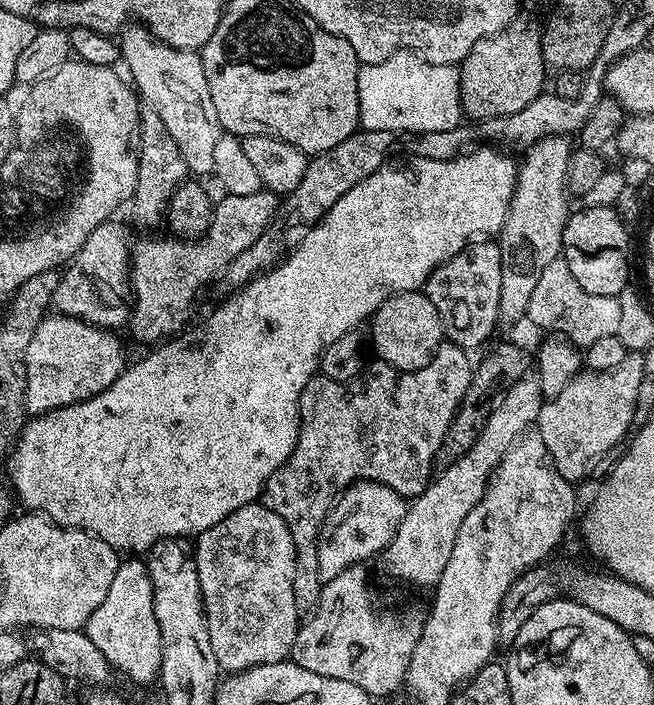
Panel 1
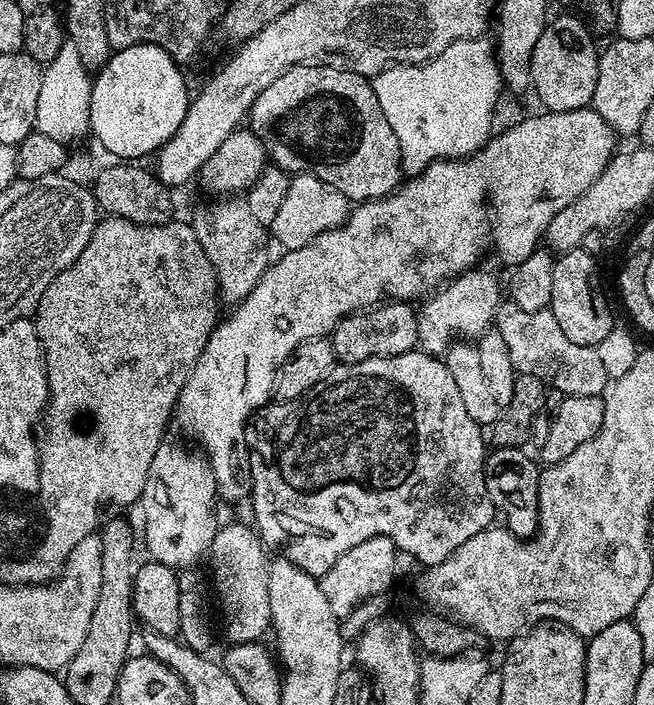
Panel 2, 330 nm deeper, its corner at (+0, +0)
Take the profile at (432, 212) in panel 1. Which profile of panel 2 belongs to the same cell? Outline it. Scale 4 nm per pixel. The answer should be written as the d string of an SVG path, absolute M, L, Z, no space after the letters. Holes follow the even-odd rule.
M591 106L541 113L541 116L528 116L510 125L505 132L497 131L471 156L436 160L420 175L405 179L389 196L357 203L344 223L318 234L318 238L306 246L287 249L281 260L273 259L258 286L212 329L186 386L182 386L174 420L180 423L182 431L197 440L195 443L210 461L221 501L247 501L251 497L252 475L244 427L253 412L273 399L276 375L303 340L327 337L342 318L381 303L385 299L384 292L389 292L392 295L389 297L396 302L412 302L415 296L427 297L445 282L479 265L476 263L480 260L480 251L487 246L491 232L496 239L497 254L509 266L520 264L536 251L554 214L566 210L570 202L594 186L617 151L617 137L612 127ZM488 192L492 192L492 220L484 209Z

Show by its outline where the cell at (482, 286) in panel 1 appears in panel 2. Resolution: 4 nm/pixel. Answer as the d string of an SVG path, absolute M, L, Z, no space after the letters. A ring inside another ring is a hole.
M489 330L475 342L453 343L446 353L446 363L450 374L454 374L454 383L457 384L458 391L462 394L462 403L470 413L470 418L474 418L474 422L482 426L491 426L498 418L502 418L506 406L510 406L510 398L514 394L514 382L518 373L510 362L510 350L506 350L506 342L502 342L499 332Z

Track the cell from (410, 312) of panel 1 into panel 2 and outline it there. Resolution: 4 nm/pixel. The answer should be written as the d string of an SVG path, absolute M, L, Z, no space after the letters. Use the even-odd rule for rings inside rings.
M381 302L342 318L330 333L337 361L341 365L357 364L370 358L401 356L413 351L420 343L420 317L412 307L408 302Z

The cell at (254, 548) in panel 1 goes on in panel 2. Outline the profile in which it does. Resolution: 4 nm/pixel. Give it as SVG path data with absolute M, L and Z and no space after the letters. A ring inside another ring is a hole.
M244 524L217 527L216 537L206 557L207 563L212 563L212 584L220 599L220 616L224 619L229 645L259 641L260 635L269 631L272 622L268 585L270 556L267 556L269 553L264 541L249 525L248 528Z

